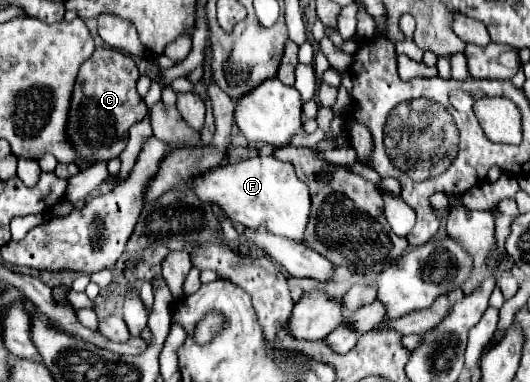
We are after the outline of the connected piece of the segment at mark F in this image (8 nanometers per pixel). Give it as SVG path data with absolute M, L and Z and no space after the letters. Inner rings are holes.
M254 156L238 164L216 166L202 178L194 180L194 192L200 200L216 204L232 222L250 230L264 226L268 232L294 242L304 242L306 224L310 220L308 186L294 174L290 162L274 160L272 156Z

